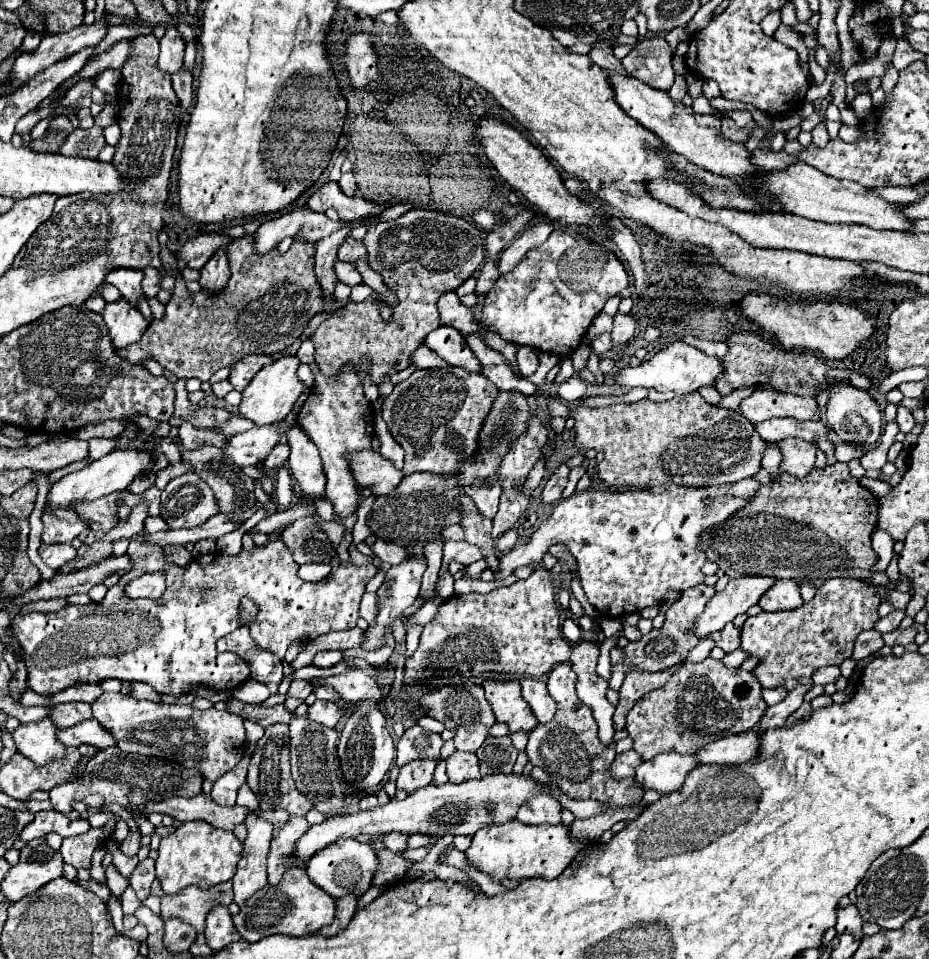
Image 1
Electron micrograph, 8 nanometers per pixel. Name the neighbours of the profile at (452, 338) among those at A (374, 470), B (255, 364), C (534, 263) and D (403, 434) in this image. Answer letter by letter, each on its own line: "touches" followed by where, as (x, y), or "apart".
A: apart
B: apart
C: apart
D: touches (465, 369)

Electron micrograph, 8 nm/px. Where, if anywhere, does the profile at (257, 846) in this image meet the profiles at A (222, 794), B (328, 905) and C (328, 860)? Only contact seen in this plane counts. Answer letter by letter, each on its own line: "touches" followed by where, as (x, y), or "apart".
A: apart
B: touches (251, 896)
C: apart

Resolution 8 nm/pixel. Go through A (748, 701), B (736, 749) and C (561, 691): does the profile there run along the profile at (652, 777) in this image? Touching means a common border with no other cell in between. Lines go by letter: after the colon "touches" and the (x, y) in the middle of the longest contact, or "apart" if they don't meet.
A: touches (667, 752)
B: touches (694, 758)
C: touches (637, 787)

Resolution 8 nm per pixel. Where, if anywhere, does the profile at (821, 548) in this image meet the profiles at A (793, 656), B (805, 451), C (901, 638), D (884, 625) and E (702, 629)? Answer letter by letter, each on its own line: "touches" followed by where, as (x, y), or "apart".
A: touches (847, 577)
B: touches (796, 477)
C: apart
D: apart
E: touches (755, 574)

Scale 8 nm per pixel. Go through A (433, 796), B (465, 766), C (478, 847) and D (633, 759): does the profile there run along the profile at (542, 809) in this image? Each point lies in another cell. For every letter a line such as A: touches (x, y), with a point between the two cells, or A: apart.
A: touches (533, 798)
B: apart
C: touches (536, 824)
D: apart

